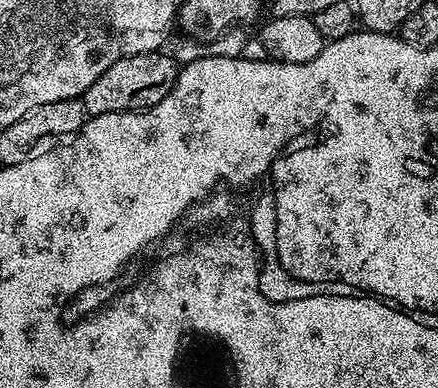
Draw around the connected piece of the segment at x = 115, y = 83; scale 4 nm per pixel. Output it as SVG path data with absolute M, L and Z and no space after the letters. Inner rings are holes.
M159 49L148 53L136 53L132 57L120 57L116 65L108 65L102 76L80 96L87 116L121 111L143 111L168 97L178 81L180 67L173 54Z

